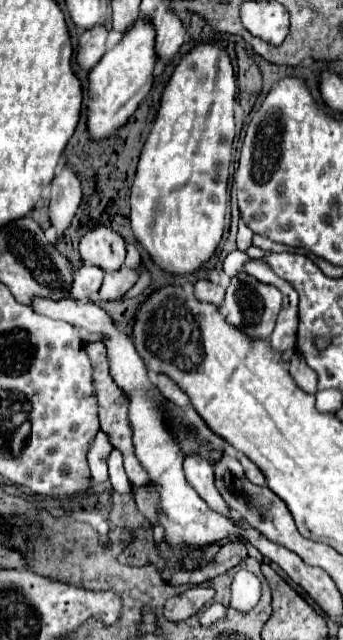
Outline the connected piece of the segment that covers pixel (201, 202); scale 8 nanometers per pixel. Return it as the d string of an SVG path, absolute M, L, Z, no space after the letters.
M198 45L188 55L184 55L182 61L176 65L176 69L164 89L158 117L156 117L154 127L144 143L138 171L134 177L132 195L130 195L130 225L132 225L136 241L146 249L150 259L168 275L194 275L196 271L200 271L202 265L206 265L212 259L212 255L216 253L220 239L224 235L224 215L226 215L226 205L228 205L228 191L226 191L228 189L228 169L230 169L230 161L232 161L232 141L236 135L234 133L234 97L236 97L236 77L234 77L230 57L226 51L222 51L220 47L214 47L214 45Z

